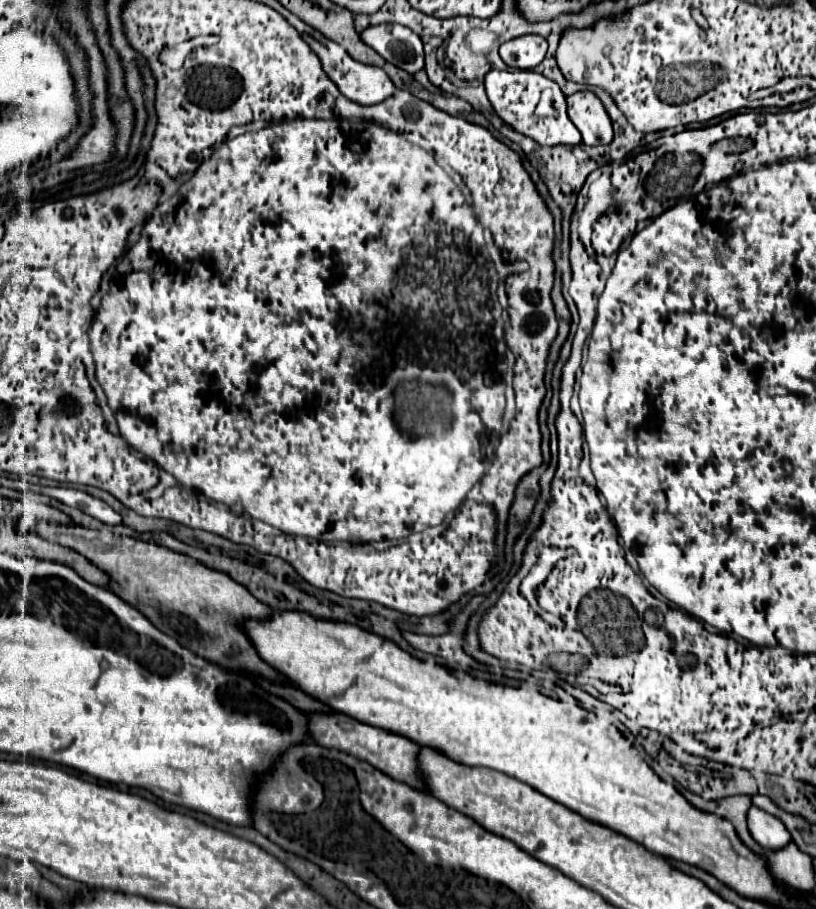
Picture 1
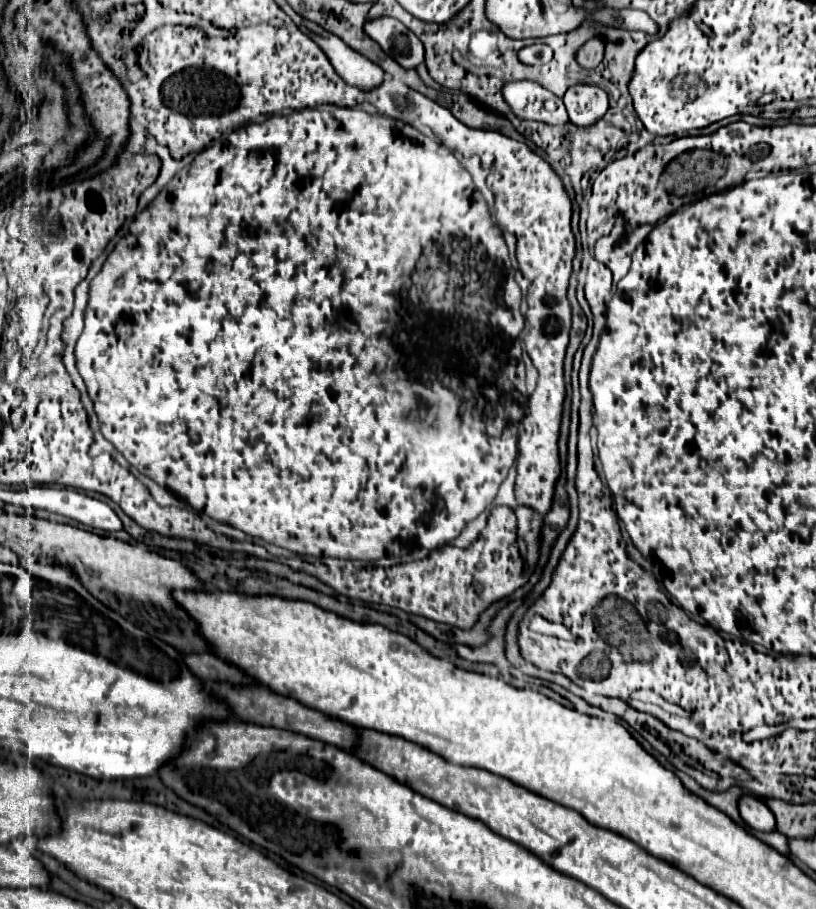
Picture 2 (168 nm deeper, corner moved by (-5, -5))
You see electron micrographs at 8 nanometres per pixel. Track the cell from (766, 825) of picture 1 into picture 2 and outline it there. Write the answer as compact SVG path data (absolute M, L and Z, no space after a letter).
M744 794L738 800L738 810L742 820L756 830L764 830L764 832L772 832L774 828L774 814L770 814L770 808L766 806L766 802L762 798L756 798L752 794Z

